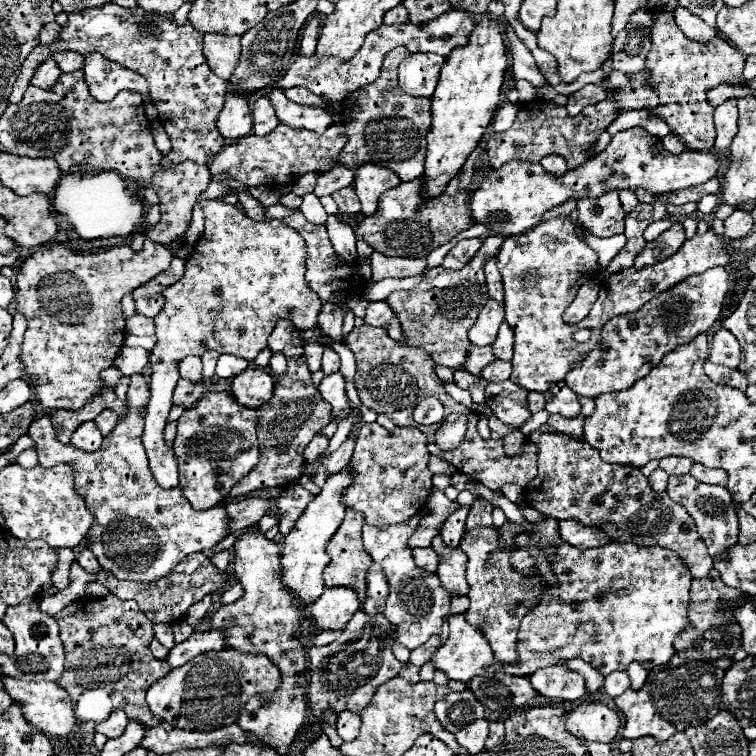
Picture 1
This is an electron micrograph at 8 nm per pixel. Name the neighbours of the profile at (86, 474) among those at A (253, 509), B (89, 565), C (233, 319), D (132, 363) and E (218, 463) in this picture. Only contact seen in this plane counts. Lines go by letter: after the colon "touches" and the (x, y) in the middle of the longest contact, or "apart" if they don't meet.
A: touches (228, 516)
B: touches (93, 555)
C: touches (148, 461)
D: touches (135, 372)
E: touches (191, 504)

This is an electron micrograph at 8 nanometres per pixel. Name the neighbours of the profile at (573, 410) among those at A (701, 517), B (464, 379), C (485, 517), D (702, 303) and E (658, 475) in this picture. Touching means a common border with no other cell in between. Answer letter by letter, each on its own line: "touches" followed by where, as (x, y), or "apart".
A: apart
B: apart
C: apart
D: touches (571, 388)
E: apart

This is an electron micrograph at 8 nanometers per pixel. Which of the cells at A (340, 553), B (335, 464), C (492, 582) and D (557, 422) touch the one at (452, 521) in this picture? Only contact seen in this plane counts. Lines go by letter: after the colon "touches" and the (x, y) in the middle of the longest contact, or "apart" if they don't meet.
A: apart
B: apart
C: touches (460, 538)
D: apart

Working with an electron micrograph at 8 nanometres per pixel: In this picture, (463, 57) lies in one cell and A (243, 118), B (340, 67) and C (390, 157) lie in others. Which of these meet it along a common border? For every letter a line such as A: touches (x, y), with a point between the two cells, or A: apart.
A: apart
B: touches (466, 43)
C: touches (425, 136)

